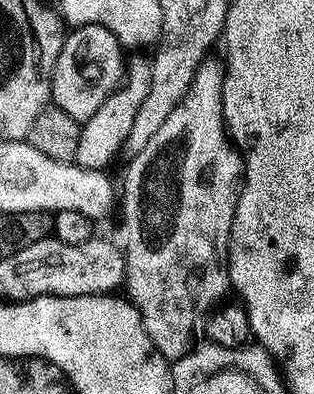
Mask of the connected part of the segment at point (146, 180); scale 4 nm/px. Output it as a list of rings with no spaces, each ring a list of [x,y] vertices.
[[[208,55],[199,63],[199,66],[196,67],[196,73],[193,75],[192,85],[181,101],[173,107],[169,119],[165,119],[165,123],[161,123],[161,127],[157,127],[157,132],[153,134],[153,139],[149,139],[149,143],[145,143],[145,148],[128,160],[131,162],[128,163],[127,174],[123,177],[123,189],[121,185],[123,233],[127,236],[127,247],[125,245],[125,288],[127,287],[127,290],[125,293],[131,304],[138,309],[143,320],[143,330],[149,335],[153,347],[157,347],[157,351],[161,351],[161,355],[171,363],[191,352],[191,341],[197,336],[195,324],[198,323],[199,325],[201,318],[210,314],[224,300],[222,297],[231,289],[231,276],[227,270],[227,248],[229,247],[231,224],[233,223],[233,215],[237,211],[239,191],[243,179],[243,155],[235,148],[227,132],[227,123],[223,120],[223,88],[225,87],[226,74],[227,66],[222,56]]]

